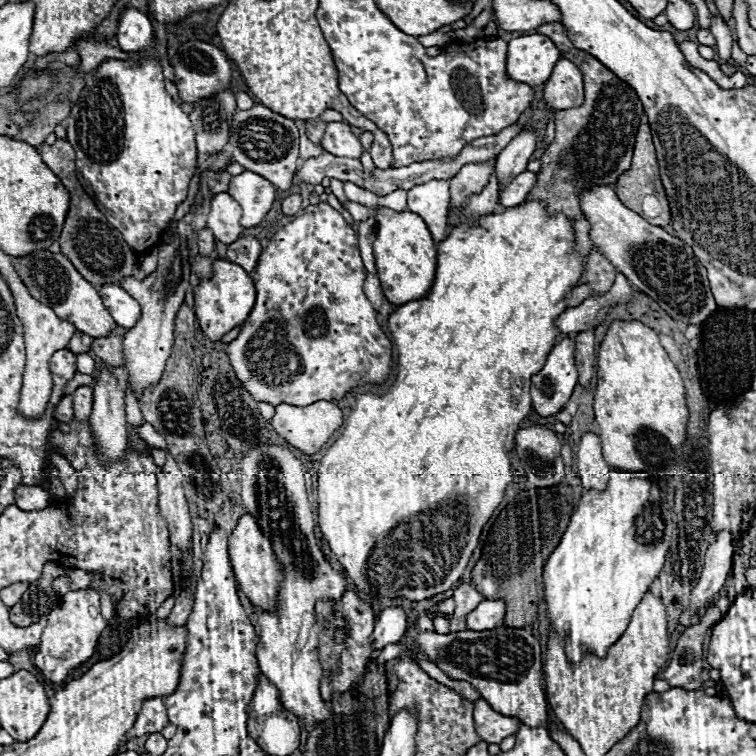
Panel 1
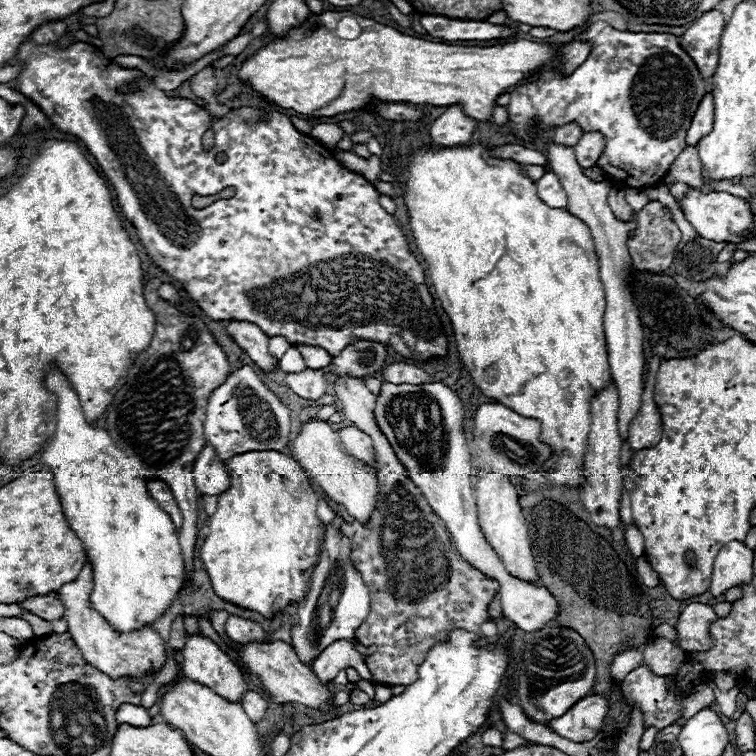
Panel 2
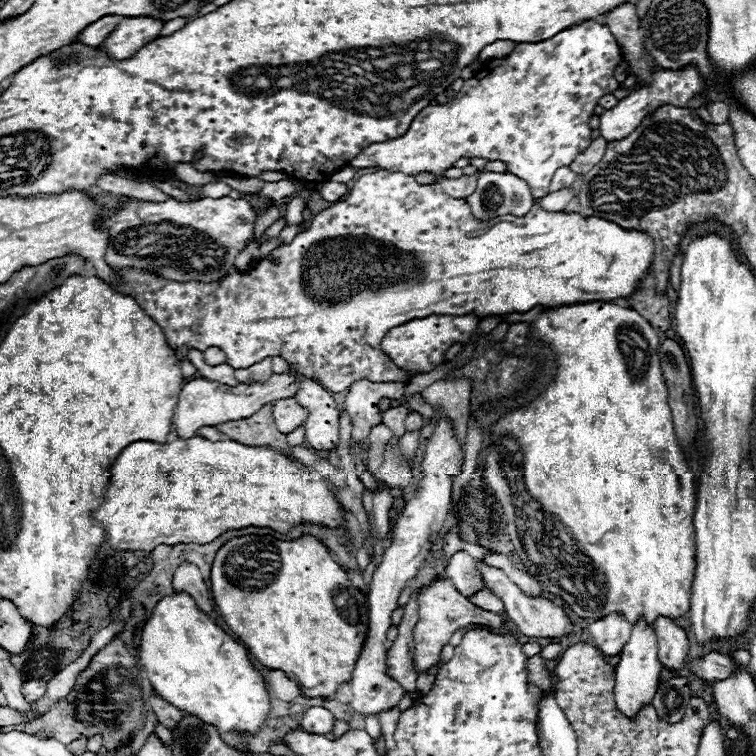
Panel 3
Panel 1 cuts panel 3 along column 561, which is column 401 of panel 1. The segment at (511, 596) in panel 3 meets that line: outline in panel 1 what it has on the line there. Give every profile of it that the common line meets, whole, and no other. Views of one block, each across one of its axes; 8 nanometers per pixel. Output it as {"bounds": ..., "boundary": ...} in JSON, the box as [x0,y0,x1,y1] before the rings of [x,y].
{"bounds":[372,606,406,648],"boundary":[[[390,606],[384,608],[376,620],[374,632],[372,632],[372,648],[384,648],[388,644],[396,644],[400,642],[400,638],[406,634],[406,612],[398,606]]]}

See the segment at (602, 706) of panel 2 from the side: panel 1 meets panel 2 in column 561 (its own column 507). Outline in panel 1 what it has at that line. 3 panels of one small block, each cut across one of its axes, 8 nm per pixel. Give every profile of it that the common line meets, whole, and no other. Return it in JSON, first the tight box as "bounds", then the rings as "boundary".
{"bounds":[474,700,518,744],"boundary":[[[476,700],[474,704],[474,728],[482,742],[500,744],[506,736],[518,730],[518,720],[512,716],[498,714],[486,700]]]}

